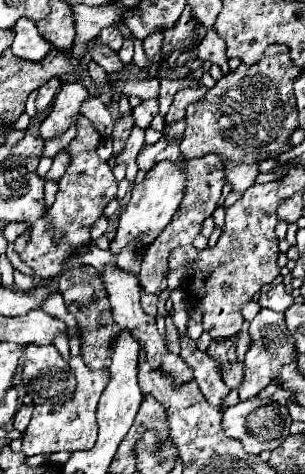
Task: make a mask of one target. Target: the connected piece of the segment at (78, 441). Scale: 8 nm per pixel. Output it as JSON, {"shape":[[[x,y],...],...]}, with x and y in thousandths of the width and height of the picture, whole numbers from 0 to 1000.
{"shape":[[[236,753],[230,774],[249,791],[249,825],[230,842],[203,850],[170,850],[170,854],[118,854],[105,884],[92,892],[92,905],[79,909],[72,926],[72,956],[85,964],[131,960],[131,956],[190,956],[190,951],[282,951],[315,935],[315,914],[321,914],[321,892],[315,892],[315,863],[321,863],[321,842],[348,812],[361,808],[361,783],[341,778],[295,778],[282,774],[269,753]]]}

